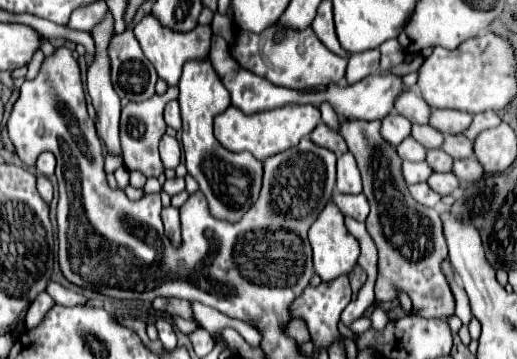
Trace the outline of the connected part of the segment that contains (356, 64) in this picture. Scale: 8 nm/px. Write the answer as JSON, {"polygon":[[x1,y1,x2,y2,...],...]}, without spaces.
{"polygon":[[379,49,357,53,357,55,349,57,345,81,347,83,357,83,357,81,361,81,363,77,367,77,375,71,379,71]]}

